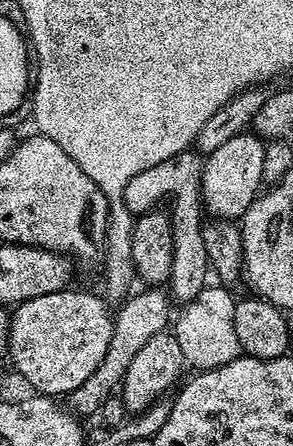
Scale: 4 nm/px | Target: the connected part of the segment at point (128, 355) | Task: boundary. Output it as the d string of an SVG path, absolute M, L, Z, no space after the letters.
M142 288L139 294L131 293L125 299L120 306L122 308L113 315L114 332L104 360L100 360L96 372L92 372L68 395L68 401L74 405L72 410L75 415L93 414L94 416L99 413L99 406L103 404L107 395L113 395L121 387L122 377L128 372L128 364L132 364L132 356L136 356L136 352L140 352L144 344L148 344L153 334L161 334L167 329L166 321L170 322L172 318L170 306L172 307L172 299L162 288Z

